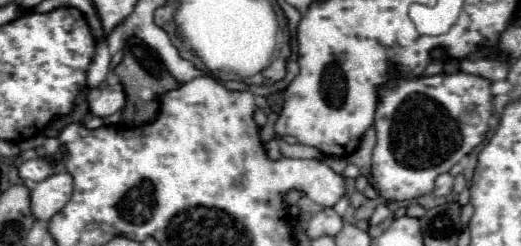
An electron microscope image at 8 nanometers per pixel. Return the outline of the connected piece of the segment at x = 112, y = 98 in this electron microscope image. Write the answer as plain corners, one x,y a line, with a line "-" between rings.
115,84
115,86
107,86
99,92
99,96
89,104
89,110
91,114
95,116
111,116
115,112
119,112
127,102
127,96
125,96
125,90
121,84

